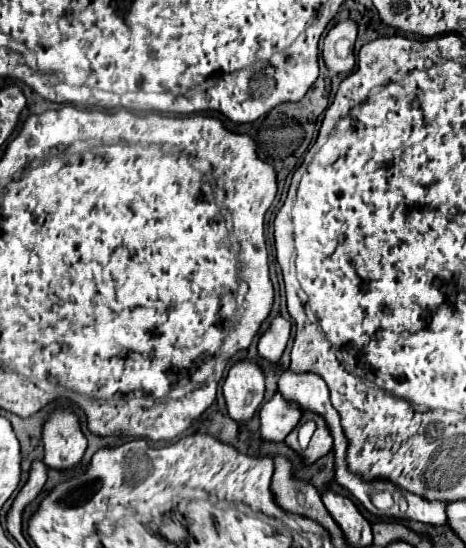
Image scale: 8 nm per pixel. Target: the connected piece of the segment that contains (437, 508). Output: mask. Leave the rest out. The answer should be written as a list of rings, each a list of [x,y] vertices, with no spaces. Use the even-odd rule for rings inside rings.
[[[404,493],[404,499],[408,503],[408,509],[404,513],[406,519],[414,519],[414,521],[434,525],[434,527],[440,527],[446,523],[446,505],[448,503],[426,501],[426,499],[420,499],[418,495],[412,495],[412,493]]]

